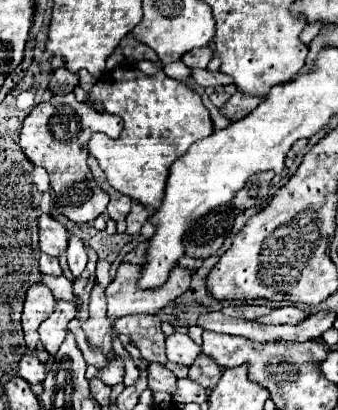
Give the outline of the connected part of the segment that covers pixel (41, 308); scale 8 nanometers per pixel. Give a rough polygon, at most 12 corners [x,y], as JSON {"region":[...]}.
{"region":[[36,283],[26,291],[22,331],[36,349],[38,327],[52,315],[56,299]]}

